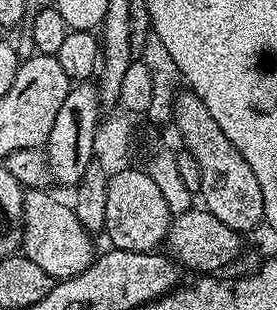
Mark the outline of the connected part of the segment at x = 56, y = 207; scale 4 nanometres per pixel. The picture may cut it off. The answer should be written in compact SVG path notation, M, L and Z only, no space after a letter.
M31 189L26 192L21 249L24 256L29 257L31 263L39 263L39 267L43 267L43 271L47 271L49 277L54 279L77 277L83 271L87 271L87 267L95 260L93 241L94 238L85 230L83 223L79 223L77 210L72 204L64 205L63 202L56 201L45 189Z

